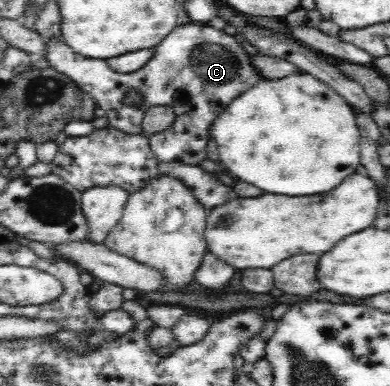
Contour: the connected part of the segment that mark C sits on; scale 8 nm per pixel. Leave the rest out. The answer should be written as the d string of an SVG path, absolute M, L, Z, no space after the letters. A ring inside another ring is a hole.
M209 24L177 25L154 47L154 53L139 70L127 74L111 70L105 60L77 54L62 36L45 37L45 43L40 61L67 74L83 92L91 94L97 107L107 112L110 127L129 135L141 135L144 114L151 106L172 108L176 118L171 128L149 136L151 151L165 162L181 161L197 166L207 159L208 135L212 134L212 124L217 116L241 94L241 90L249 90L263 79L234 35Z

